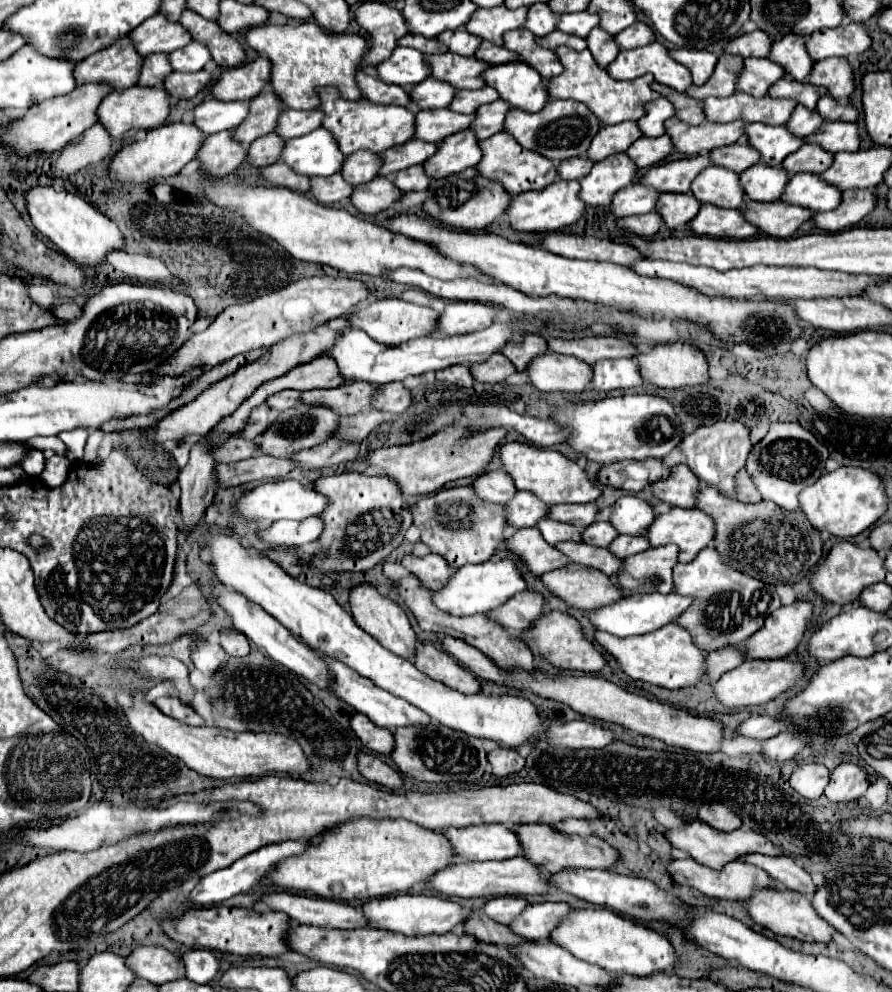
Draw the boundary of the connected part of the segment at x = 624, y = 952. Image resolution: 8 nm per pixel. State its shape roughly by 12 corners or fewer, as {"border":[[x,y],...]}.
{"border":[[606,908],[570,910],[550,940],[620,976],[678,964],[664,936]]}

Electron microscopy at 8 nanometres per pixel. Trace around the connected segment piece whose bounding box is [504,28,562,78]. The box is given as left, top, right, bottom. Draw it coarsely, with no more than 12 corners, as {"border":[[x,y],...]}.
{"border":[[526,28],[506,32],[504,48],[544,78],[562,72],[554,52]]}

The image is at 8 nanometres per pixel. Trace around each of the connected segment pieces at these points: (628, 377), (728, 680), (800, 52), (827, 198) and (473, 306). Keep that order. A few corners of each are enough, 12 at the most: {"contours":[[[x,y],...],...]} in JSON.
{"contours":[[[634,358],[592,366],[592,388],[632,390],[644,386]],[[744,660],[712,690],[726,708],[764,704],[802,678],[792,660]],[[786,34],[768,58],[788,78],[806,82],[814,62],[802,36]],[[818,174],[790,176],[780,202],[826,212],[838,206],[838,188]],[[448,302],[434,338],[476,332],[498,318],[498,308]]]}

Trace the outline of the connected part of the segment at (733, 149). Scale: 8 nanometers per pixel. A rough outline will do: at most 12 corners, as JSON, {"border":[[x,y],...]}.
{"border":[[736,142],[710,150],[710,162],[740,174],[760,162],[752,146]]}

